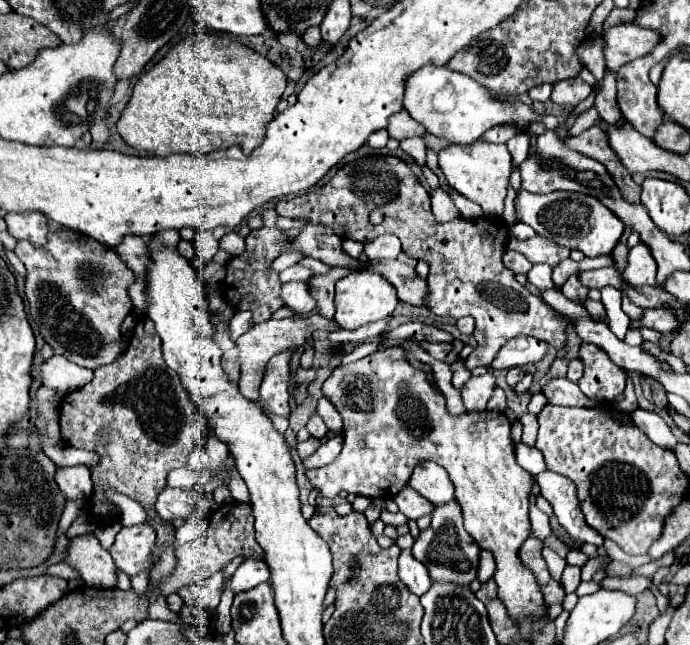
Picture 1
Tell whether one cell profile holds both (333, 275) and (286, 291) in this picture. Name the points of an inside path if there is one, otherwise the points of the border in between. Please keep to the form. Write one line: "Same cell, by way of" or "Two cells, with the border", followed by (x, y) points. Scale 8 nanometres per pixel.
Two cells, with the border (306, 282), (308, 286), (308, 291), (311, 293), (311, 296), (315, 299), (316, 308)

